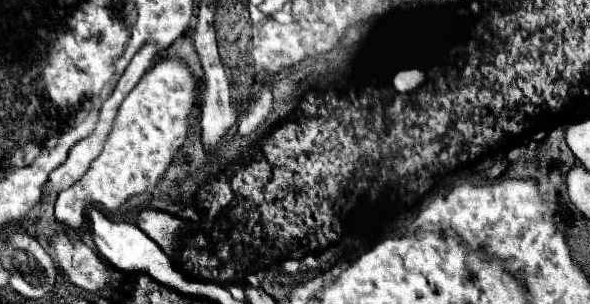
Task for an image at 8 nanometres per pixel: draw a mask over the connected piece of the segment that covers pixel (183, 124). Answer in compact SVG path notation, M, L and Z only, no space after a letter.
M156 62L156 66L142 76L138 86L122 102L100 156L76 184L58 194L54 210L56 218L72 228L80 228L88 206L102 204L108 210L116 210L128 200L128 196L152 190L170 166L174 152L184 144L188 134L186 118L194 104L194 88L194 76L184 62Z

